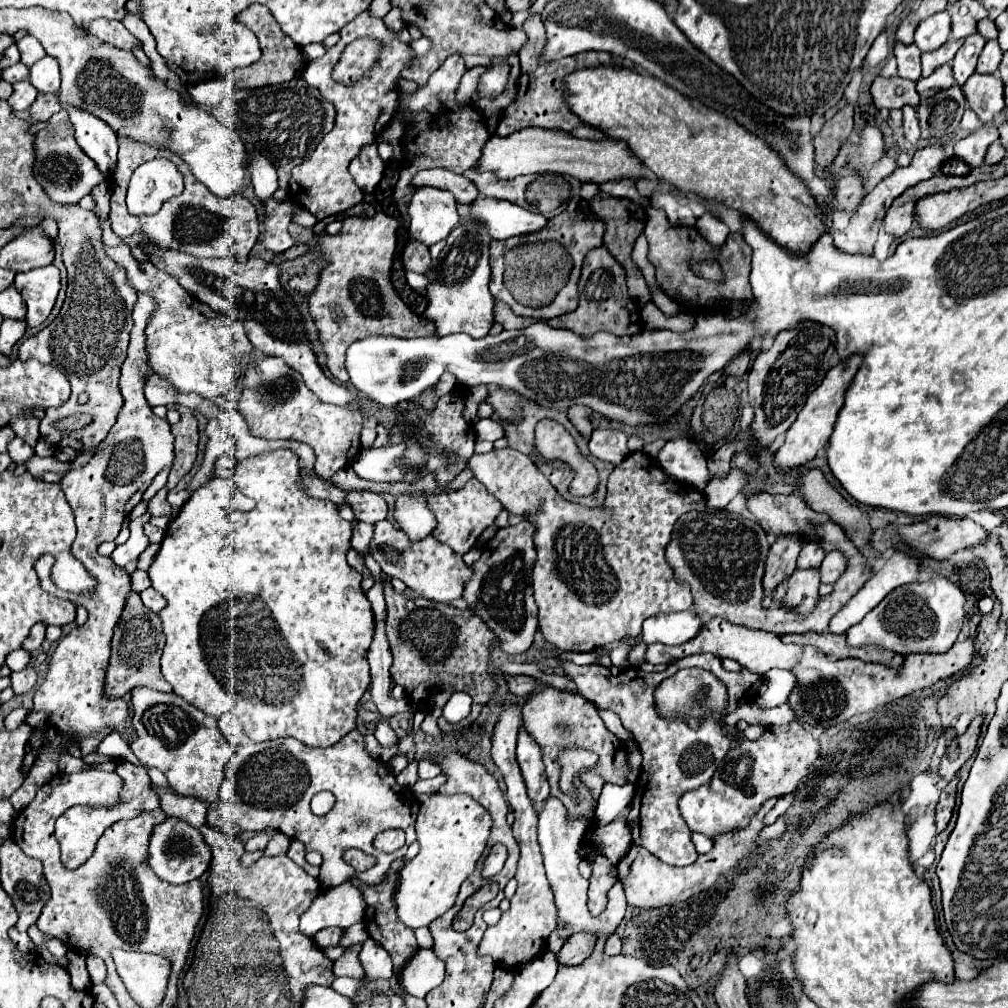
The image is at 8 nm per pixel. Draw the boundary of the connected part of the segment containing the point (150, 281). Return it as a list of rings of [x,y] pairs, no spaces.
[[[127,245],[107,247],[105,251],[115,263],[127,269],[129,283],[135,291],[149,293],[157,301],[157,311],[145,329],[153,371],[179,393],[197,393],[205,399],[227,395],[241,379],[243,363],[253,353],[253,343],[243,329],[243,321],[227,313],[215,313],[209,305],[201,305],[201,301],[183,293],[181,285],[167,273],[161,273],[153,263],[135,261]]]

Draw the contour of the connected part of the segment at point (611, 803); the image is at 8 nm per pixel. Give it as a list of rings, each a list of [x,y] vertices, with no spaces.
[[[625,783],[625,785],[603,785],[603,791],[597,799],[597,809],[595,809],[595,821],[599,825],[611,823],[633,799],[635,795],[635,785]]]

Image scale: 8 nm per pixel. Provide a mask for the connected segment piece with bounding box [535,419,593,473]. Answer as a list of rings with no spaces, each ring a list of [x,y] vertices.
[[[543,419],[543,421],[537,425],[537,435],[535,435],[535,437],[537,437],[537,449],[539,449],[539,453],[545,455],[547,460],[556,460],[556,458],[558,458],[560,461],[569,463],[569,467],[575,471],[577,467],[582,466],[581,471],[584,473],[588,473],[590,465],[593,465],[577,451],[575,441],[573,441],[573,437],[565,431],[565,427],[559,425],[559,423],[555,423],[555,421],[551,421],[551,419]]]

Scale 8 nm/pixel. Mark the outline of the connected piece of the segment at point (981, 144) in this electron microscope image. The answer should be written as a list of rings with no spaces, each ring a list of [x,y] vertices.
[[[983,125],[981,129],[973,131],[965,139],[959,139],[955,143],[955,155],[965,161],[971,169],[981,167],[985,163],[987,147],[999,139],[999,131],[991,125]]]

